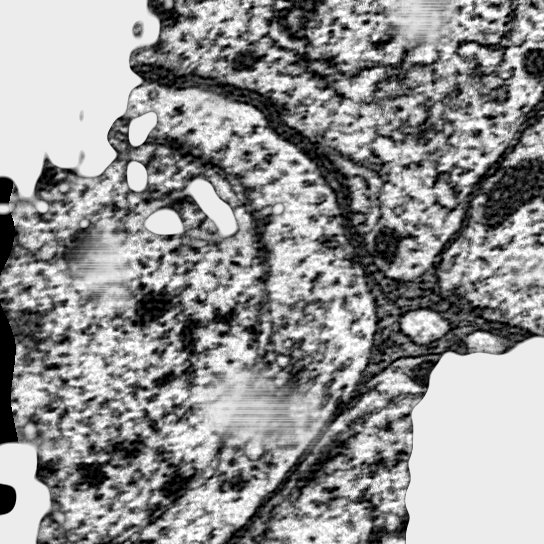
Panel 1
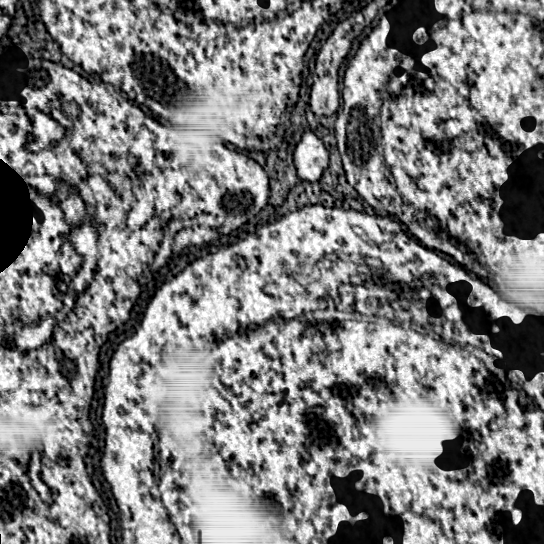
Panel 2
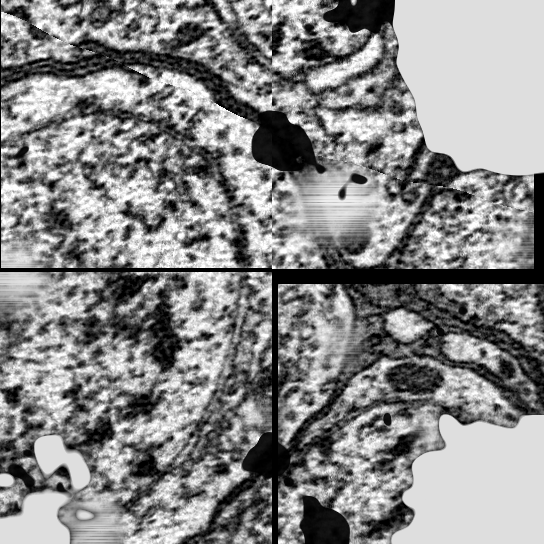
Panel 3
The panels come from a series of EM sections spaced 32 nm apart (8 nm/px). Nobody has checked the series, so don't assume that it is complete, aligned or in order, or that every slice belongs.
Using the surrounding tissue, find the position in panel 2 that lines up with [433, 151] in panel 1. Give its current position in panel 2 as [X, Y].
[136, 169]

